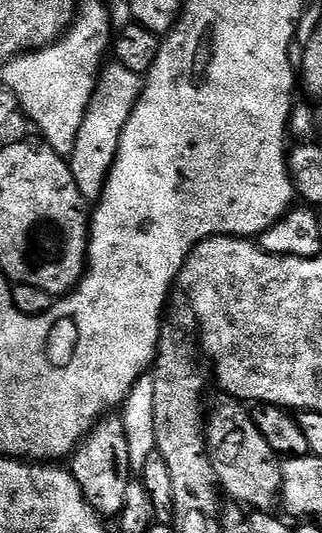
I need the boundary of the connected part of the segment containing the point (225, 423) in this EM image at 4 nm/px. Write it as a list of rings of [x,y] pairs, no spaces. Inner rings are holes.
[[[233,397],[222,398],[226,399],[220,400],[211,411],[209,408],[204,419],[206,452],[210,455],[218,486],[243,508],[258,513],[273,512],[274,506],[279,506],[282,494],[282,463],[279,456],[275,455],[272,445],[264,441],[260,429],[256,429],[249,410]]]

